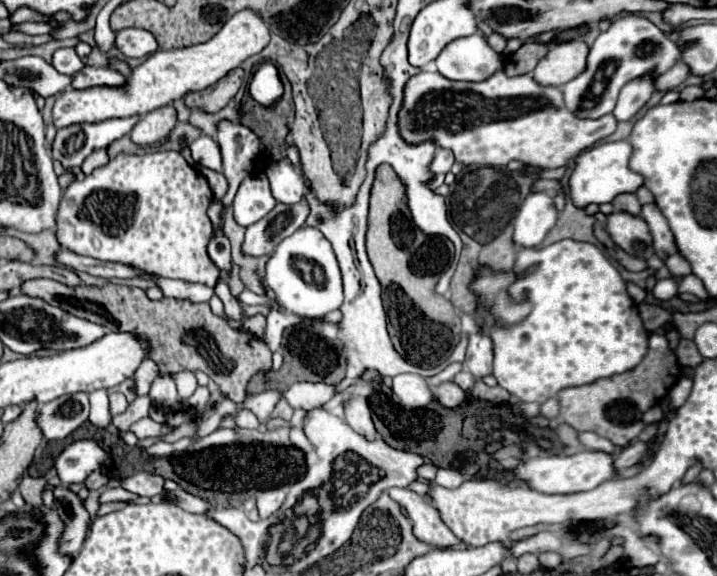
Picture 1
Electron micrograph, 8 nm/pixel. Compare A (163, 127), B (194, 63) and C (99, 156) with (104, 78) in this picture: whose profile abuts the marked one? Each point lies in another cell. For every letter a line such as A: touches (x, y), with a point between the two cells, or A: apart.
A: apart
B: touches (99, 87)
C: apart

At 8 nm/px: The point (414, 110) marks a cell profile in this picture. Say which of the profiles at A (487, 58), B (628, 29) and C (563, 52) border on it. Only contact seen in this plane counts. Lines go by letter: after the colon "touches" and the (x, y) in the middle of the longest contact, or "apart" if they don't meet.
A: touches (465, 80)
B: touches (576, 114)
C: touches (542, 84)

